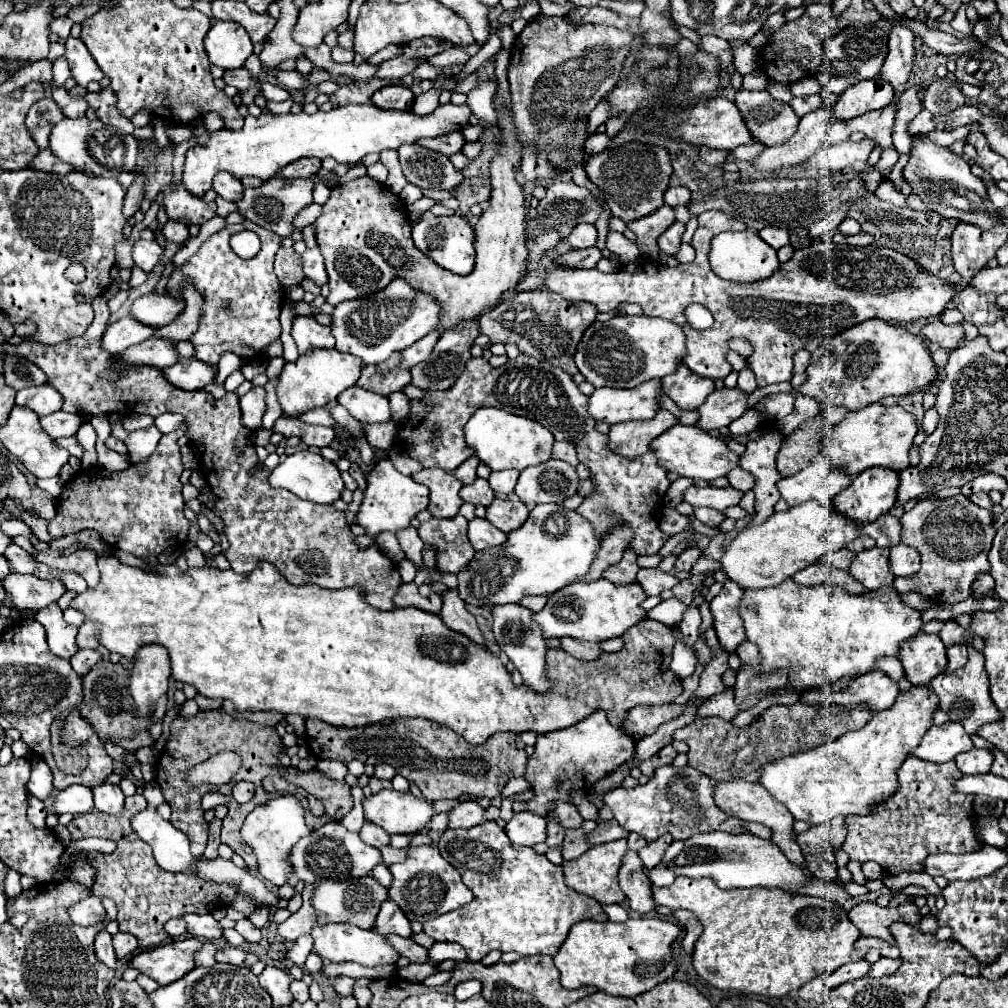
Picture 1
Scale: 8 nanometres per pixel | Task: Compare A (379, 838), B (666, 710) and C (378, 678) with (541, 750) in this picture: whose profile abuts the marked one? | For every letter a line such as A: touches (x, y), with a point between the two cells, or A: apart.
A: apart
B: touches (628, 733)
C: touches (582, 720)

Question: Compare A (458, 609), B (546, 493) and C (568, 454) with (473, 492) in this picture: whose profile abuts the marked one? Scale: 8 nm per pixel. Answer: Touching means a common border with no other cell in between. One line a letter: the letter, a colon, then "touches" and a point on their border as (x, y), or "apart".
A: apart
B: apart
C: apart

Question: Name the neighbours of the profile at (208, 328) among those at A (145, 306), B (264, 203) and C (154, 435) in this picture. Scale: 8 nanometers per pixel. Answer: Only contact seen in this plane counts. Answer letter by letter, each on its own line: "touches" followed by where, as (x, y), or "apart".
A: touches (173, 299)
B: touches (265, 228)
C: apart

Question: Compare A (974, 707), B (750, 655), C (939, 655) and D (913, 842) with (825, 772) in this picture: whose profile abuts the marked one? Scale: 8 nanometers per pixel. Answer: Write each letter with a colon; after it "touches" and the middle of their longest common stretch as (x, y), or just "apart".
A: touches (935, 694)
B: apart
C: touches (921, 685)
D: touches (885, 798)

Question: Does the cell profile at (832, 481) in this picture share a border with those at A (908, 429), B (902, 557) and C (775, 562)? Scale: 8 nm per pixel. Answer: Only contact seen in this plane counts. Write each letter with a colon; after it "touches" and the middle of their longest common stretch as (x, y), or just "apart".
A: touches (836, 467)
B: apart
C: touches (814, 500)

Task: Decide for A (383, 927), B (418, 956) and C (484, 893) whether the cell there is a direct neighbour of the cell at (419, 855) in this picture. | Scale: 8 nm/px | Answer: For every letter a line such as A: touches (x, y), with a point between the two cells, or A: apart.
A: touches (400, 908)
B: apart
C: touches (458, 907)

